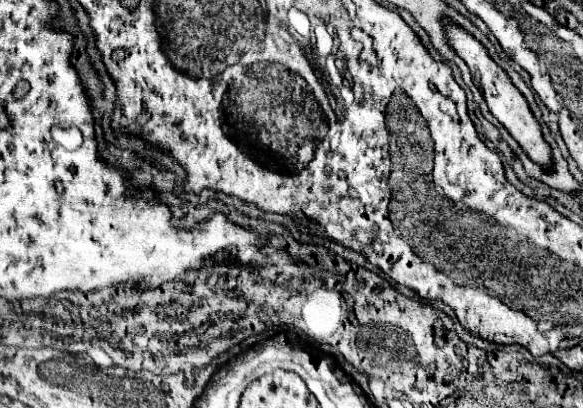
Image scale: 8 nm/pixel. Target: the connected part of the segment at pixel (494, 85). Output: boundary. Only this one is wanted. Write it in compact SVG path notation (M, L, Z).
M447 24L447 36L449 36L449 44L455 48L455 52L465 60L465 64L469 66L471 70L471 76L473 76L473 82L475 86L481 90L491 114L507 128L507 132L519 142L519 146L523 148L523 152L533 160L537 162L541 168L545 170L551 170L553 166L553 158L551 158L551 146L545 142L543 134L541 134L541 126L539 122L535 120L525 96L513 86L513 82L509 80L509 76L505 74L505 70L501 66L497 66L485 46L481 42L477 42L471 34L467 34L463 28L455 26L455 24Z

